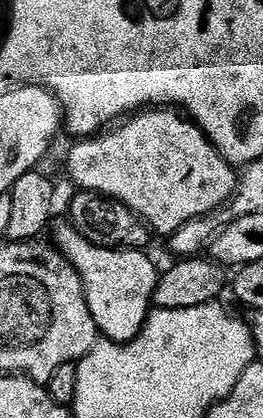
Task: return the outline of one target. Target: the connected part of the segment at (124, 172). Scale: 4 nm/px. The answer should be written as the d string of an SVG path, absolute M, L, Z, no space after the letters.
M147 108L105 132L75 142L78 143L66 158L66 174L75 182L75 187L102 194L105 198L115 198L141 218L155 235L172 235L176 228L188 224L188 220L205 218L223 209L238 187L239 175L235 167L222 159L218 149L195 122L174 108Z

